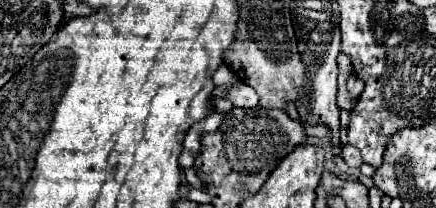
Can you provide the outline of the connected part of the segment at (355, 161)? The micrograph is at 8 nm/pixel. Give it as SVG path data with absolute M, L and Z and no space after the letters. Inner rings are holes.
M343 146L343 152L341 152L341 158L347 162L347 166L351 168L359 168L363 164L361 160L361 152L355 148L355 146Z

